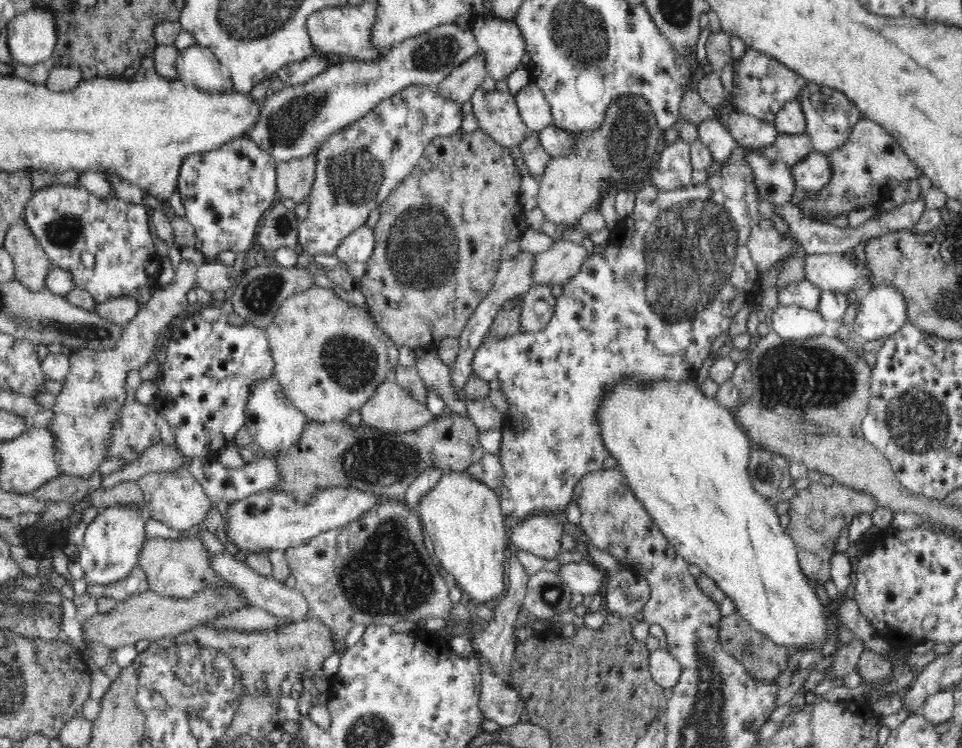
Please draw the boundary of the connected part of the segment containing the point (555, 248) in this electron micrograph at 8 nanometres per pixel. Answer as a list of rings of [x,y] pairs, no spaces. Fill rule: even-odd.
[[[558,237],[550,250],[534,256],[530,288],[536,285],[563,286],[570,277],[580,272],[586,254],[582,245]]]

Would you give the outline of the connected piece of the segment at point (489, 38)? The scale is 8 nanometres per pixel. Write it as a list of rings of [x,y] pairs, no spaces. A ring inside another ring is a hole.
[[[478,15],[477,17],[474,17],[473,26],[470,29],[477,40],[480,51],[484,54],[485,68],[488,69],[487,75],[490,76],[490,78],[494,78],[496,81],[504,80],[521,65],[520,62],[522,62],[522,57],[527,54],[527,50],[525,49],[525,38],[522,36],[521,30],[513,21],[505,21],[504,19],[490,16],[483,18],[482,15]]]

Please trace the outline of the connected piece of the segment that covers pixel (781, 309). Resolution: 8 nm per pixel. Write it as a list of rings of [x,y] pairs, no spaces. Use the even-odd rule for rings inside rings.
[[[778,305],[769,319],[769,325],[781,338],[806,339],[822,335],[826,321],[819,311],[794,305]]]

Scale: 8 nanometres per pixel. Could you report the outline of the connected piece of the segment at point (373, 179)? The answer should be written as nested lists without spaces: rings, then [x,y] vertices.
[[[414,85],[405,87],[390,99],[384,99],[360,120],[328,137],[314,152],[315,179],[307,198],[308,216],[299,221],[298,247],[311,255],[334,255],[340,243],[358,227],[364,226],[370,212],[412,172],[423,157],[432,138],[448,136],[461,130],[463,103],[445,100],[436,88]]]

